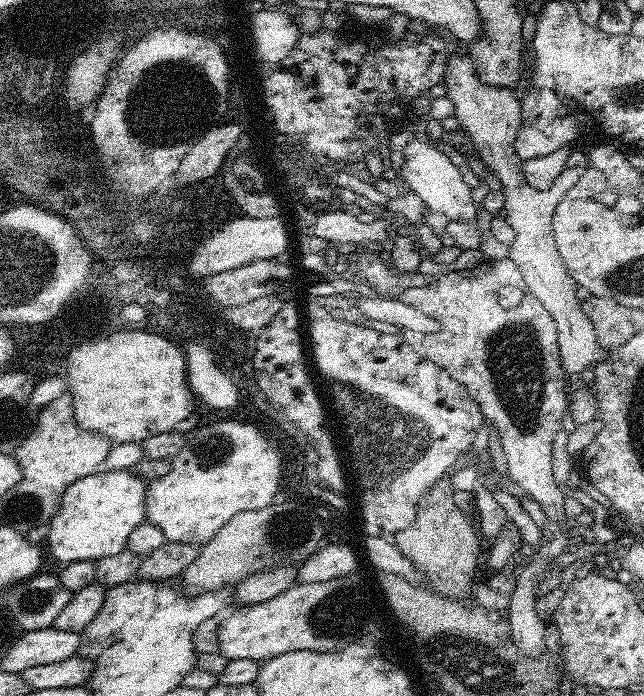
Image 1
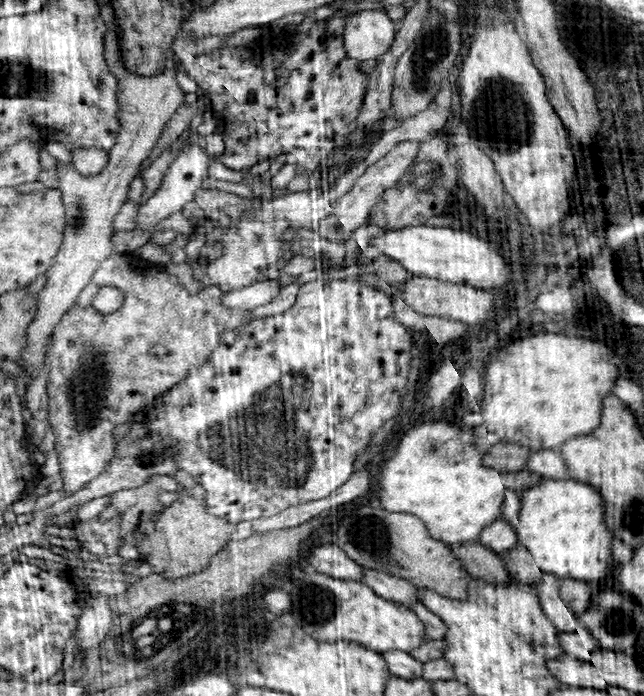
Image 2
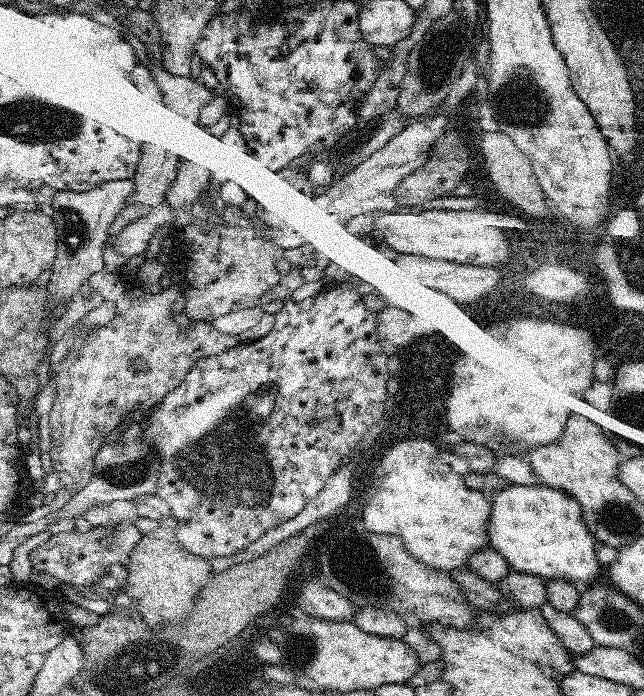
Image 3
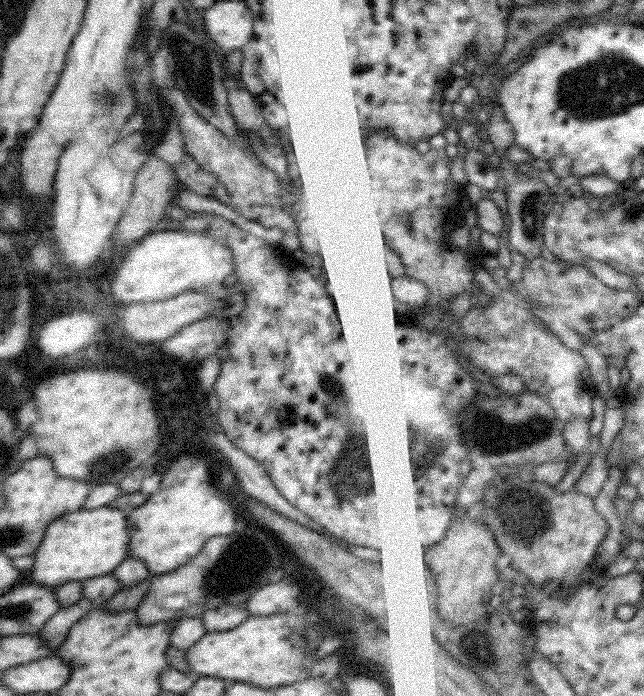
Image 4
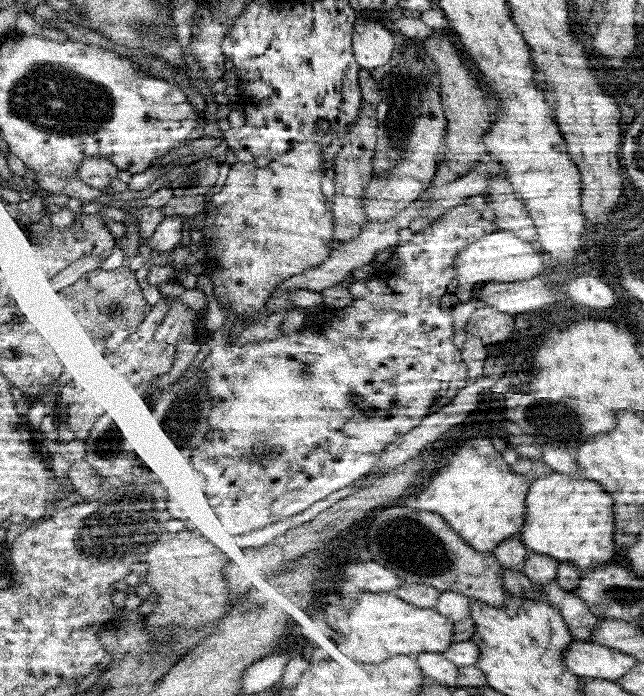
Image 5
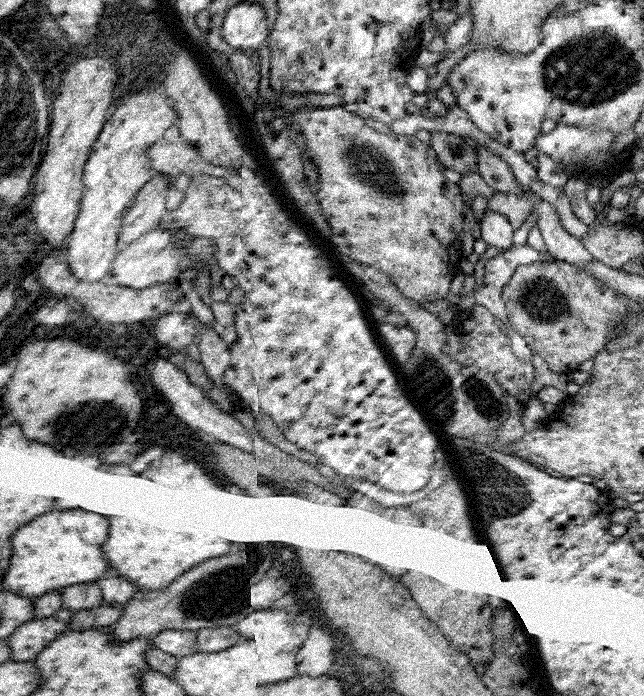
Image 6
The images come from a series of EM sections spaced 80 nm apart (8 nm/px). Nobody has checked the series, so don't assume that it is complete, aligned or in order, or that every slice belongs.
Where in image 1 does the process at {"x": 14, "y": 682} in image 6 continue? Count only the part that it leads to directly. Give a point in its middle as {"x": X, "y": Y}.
{"x": 63, "y": 675}

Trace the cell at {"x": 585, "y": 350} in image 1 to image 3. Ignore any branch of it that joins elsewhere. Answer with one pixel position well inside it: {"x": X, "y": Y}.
{"x": 81, "y": 216}

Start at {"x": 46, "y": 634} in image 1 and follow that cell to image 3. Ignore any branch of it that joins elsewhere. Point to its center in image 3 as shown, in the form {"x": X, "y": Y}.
{"x": 615, "y": 665}

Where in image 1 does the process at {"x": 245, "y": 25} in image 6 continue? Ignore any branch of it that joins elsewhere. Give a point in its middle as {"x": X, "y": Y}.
{"x": 264, "y": 37}

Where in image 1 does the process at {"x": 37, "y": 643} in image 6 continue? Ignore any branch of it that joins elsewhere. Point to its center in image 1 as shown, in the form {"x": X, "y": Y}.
{"x": 88, "y": 603}

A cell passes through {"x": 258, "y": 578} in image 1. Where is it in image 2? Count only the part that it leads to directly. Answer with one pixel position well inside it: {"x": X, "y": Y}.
{"x": 387, "y": 587}

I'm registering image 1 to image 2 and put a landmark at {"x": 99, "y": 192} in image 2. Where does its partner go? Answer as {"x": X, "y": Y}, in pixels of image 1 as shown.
{"x": 525, "y": 201}

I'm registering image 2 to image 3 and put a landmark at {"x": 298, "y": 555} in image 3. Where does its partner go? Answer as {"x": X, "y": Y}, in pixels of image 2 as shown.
{"x": 323, "y": 528}

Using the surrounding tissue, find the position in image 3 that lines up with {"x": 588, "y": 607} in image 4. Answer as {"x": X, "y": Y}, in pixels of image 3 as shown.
{"x": 18, "y": 608}

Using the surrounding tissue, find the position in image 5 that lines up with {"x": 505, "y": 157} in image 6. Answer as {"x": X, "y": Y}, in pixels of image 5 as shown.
{"x": 153, "y": 179}

